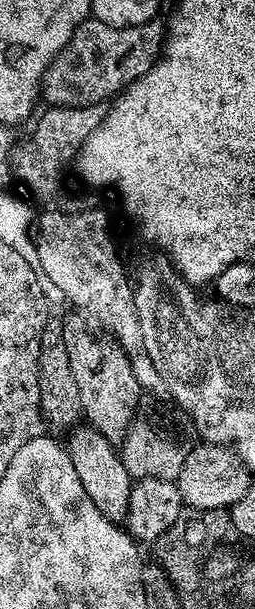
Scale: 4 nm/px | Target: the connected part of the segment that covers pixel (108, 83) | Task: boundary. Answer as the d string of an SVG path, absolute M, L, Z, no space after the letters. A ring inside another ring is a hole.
M89 17L70 36L70 40L53 56L42 79L42 98L49 107L90 106L107 103L137 78L141 78L158 57L158 50L144 39L145 31L139 26L111 26Z

